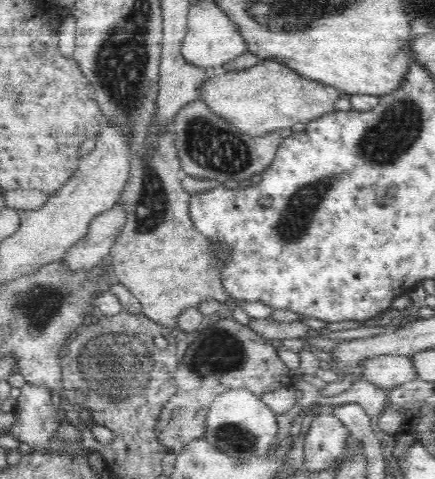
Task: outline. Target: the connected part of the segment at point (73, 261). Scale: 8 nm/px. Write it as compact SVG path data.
M110 207L108 211L96 215L88 225L88 233L78 243L74 243L64 255L70 269L92 269L104 257L108 257L110 248L117 241L126 220L127 213L120 207Z

